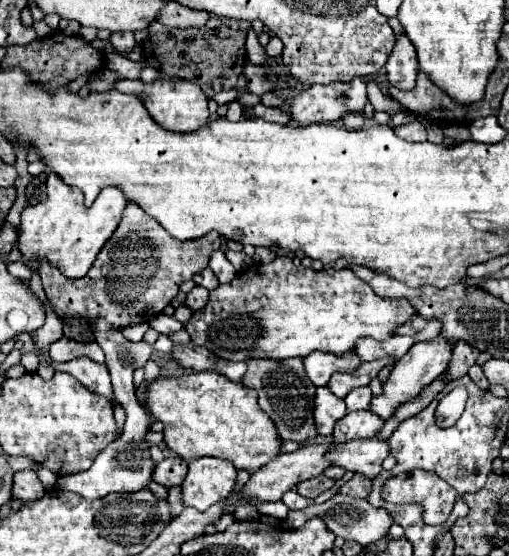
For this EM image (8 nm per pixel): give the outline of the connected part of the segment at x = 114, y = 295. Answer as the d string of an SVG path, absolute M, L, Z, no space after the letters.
M135 203L125 207L115 235L103 245L93 267L89 269L89 275L83 279L67 279L57 267L47 265L47 261L39 263L43 289L63 321L91 321L101 317L117 329L145 323L153 315L161 313L177 295L179 285L189 281L197 271L205 269L211 253L221 247L221 235L217 231L193 241L179 241L171 237Z

